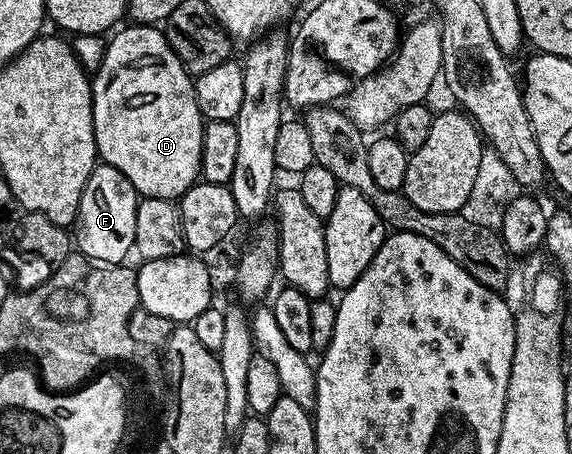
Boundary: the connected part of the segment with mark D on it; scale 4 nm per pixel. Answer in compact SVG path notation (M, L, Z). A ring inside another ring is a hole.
M122 26L112 36L114 39L106 42L101 68L91 79L97 153L104 166L119 169L119 173L131 181L138 196L177 201L193 188L201 173L206 120L201 118L201 110L195 101L195 79L185 70L179 57L175 57L160 26L128 26Z

